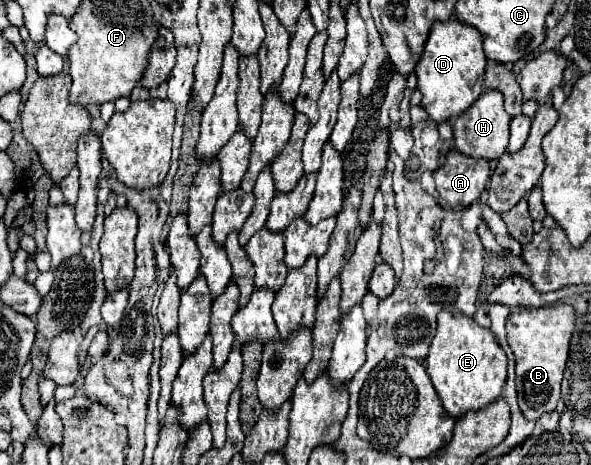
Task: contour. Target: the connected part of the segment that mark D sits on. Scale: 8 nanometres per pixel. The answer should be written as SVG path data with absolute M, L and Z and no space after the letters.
M458 19L434 23L414 71L418 77L418 89L422 93L422 107L430 119L442 123L464 113L464 109L468 109L482 93L484 69L486 55L482 51L482 35L478 29Z

